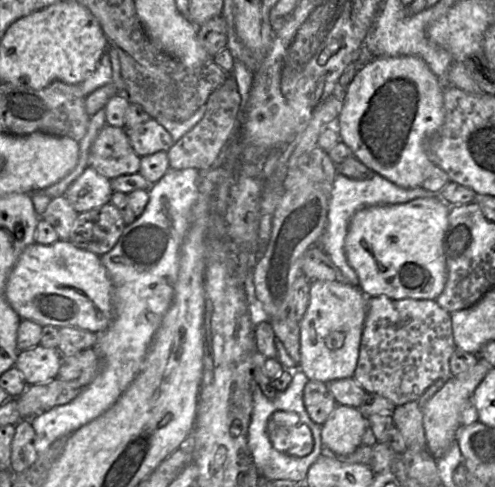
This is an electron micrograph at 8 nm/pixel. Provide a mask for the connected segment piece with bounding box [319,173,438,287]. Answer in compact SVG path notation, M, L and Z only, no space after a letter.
M371 173L370 176L361 180L350 179L344 175L337 174L333 180L332 190L328 198L327 223L319 244L332 263L342 273L346 282L358 287L358 276L348 264L344 251L344 241L352 216L358 210L368 206L400 204L416 198L432 196L438 196L438 193L427 191L421 186L402 188L376 173Z

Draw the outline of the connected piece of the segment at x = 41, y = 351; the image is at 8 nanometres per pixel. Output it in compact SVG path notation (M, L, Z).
M35 347L20 350L15 367L27 385L46 383L57 377L61 364L61 354L57 348Z

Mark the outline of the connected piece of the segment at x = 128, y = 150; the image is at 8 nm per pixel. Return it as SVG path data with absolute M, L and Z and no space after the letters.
M106 124L90 146L87 163L99 174L113 179L120 175L137 173L140 160L125 129Z

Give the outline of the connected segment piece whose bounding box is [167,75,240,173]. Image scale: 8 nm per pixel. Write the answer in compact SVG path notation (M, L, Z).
M229 75L226 82L209 95L203 117L167 150L170 169L194 168L202 173L214 166L234 124L236 127L239 103L240 95L236 80Z

